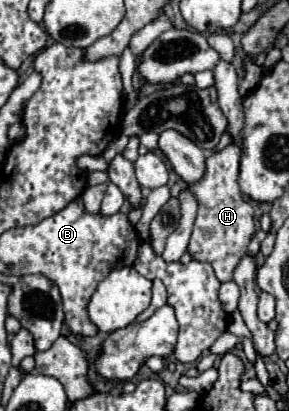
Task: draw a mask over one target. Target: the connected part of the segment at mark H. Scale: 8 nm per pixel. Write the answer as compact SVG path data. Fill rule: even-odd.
M228 145L222 151L212 151L206 161L206 173L198 183L188 185L198 201L198 215L188 245L188 253L194 261L210 263L218 281L232 281L234 267L246 255L246 247L254 235L254 209L242 197L238 187L238 163L240 147Z

